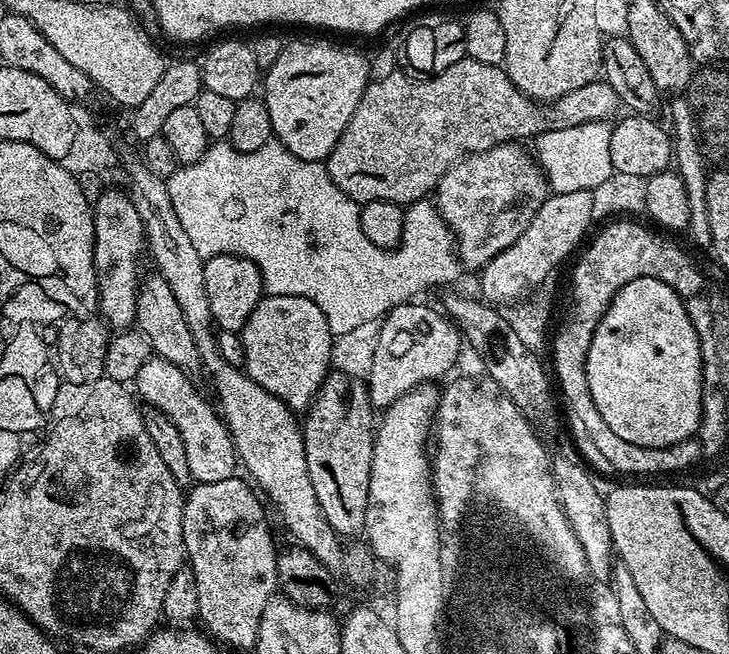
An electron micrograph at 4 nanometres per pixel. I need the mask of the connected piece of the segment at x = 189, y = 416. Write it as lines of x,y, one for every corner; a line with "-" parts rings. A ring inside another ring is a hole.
151,358
138,370
134,381
134,392
144,404
154,406
178,426
182,442
186,446
186,458
190,461
193,481
222,482
237,471
238,457
232,445
232,436
224,423
221,413
192,385
192,380
185,369
171,364
168,360
-
136,387
136,388
135,388
-
140,396
141,397
140,397
-
213,408
213,409
212,409

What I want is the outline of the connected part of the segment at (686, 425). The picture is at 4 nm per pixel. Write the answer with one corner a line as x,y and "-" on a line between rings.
636,278
634,282
626,282
616,291
610,302
608,313
596,327
596,333
590,344
586,358
586,382
590,382
590,398
594,398
594,406
598,406
598,414
602,414
602,422
618,434
626,442
642,448
669,448
683,440
691,440
700,430
700,399
702,398
702,358
700,357
700,335
690,322
690,314
680,300
680,295
672,288
665,288
658,278

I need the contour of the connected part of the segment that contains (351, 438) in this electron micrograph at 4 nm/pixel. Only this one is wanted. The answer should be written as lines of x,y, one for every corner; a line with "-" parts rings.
343,379
331,381
327,389
328,400
324,408
313,407
307,413
308,421
303,421
302,431
304,433
304,449
306,450
306,470
310,470
310,482
314,485
314,495
318,498
318,506
322,506
322,514
328,512
326,522
333,528
336,535
341,538
356,536
365,531
364,523
368,517
368,495
370,494
370,470
372,469
372,445
374,443
374,407
368,396
368,389
363,383
349,383
348,409
343,412
344,404
336,400
343,390
345,381

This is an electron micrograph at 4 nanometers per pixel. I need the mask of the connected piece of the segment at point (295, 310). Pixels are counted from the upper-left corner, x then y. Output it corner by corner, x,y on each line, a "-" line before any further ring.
265,295
256,304
239,338
244,347
244,368
252,364
250,379
278,397
293,413
313,407
312,395
325,387
328,370
333,367
334,341
326,314
314,302
301,296

